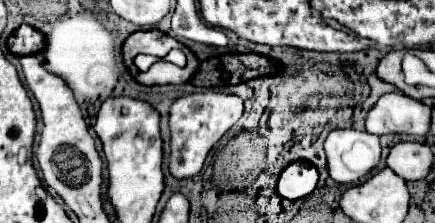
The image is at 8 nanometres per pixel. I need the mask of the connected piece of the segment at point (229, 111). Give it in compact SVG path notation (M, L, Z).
M205 88L199 94L187 94L173 102L169 116L171 130L171 156L169 156L169 172L175 178L189 178L199 174L209 150L217 144L217 140L241 118L243 100L235 94L221 94L211 88Z

